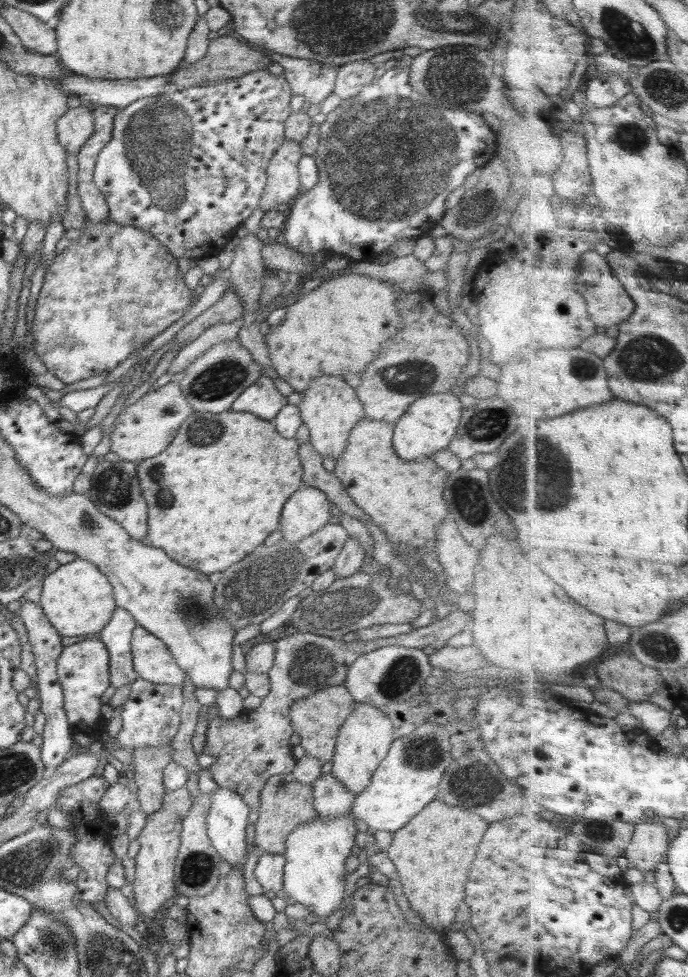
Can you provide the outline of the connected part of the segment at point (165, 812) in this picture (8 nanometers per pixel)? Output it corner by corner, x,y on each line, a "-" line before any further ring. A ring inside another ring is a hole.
186,785
173,792
165,793
160,808
146,817
145,827
137,836
140,849
135,857
135,880
132,886
136,900
135,908
145,916
145,920
156,918
158,909
170,898
178,896
175,889
175,860
181,845
182,821
192,805

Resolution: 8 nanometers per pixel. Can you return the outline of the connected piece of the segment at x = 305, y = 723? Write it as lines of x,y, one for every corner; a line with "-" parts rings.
343,685
324,688
318,693
310,694
308,698
300,698
298,702
292,704
291,725
301,738
300,746
304,748
306,755
318,758
323,764
333,760
339,728
349,717
355,704
353,697

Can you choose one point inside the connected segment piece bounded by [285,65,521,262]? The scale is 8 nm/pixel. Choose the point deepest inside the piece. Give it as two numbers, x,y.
439,149

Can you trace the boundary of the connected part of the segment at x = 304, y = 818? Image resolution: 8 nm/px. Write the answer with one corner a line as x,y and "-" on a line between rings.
292,773
275,774
268,778
259,794
258,809
254,840
264,853
282,854
285,851
286,837
292,830
318,816
313,805
311,785
298,782

